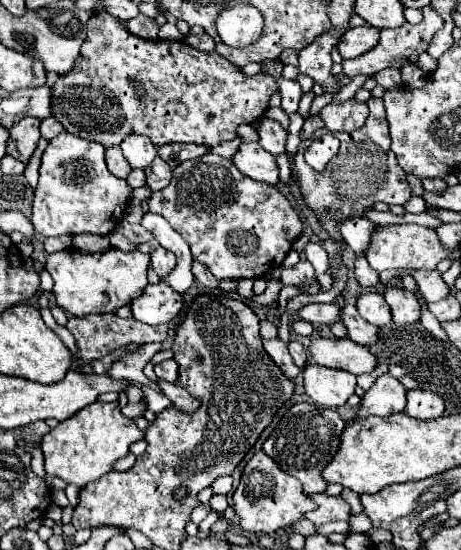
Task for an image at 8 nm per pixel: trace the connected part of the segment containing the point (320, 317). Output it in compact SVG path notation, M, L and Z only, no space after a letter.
M307 304L305 308L299 310L299 318L307 320L311 324L333 324L339 322L341 308L337 304Z

